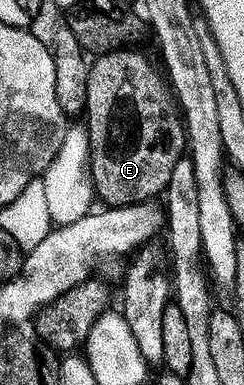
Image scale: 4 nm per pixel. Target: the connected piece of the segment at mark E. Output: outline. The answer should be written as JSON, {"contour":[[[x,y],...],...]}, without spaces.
{"contour":[[[120,47],[112,53],[103,56],[96,56],[87,74],[87,107],[85,118],[87,117],[87,133],[89,138],[89,172],[95,186],[95,192],[100,202],[104,201],[107,207],[126,207],[150,202],[155,196],[166,194],[170,187],[170,179],[173,177],[174,168],[179,160],[185,157],[189,149],[187,130],[182,116],[177,115],[177,105],[173,99],[173,90],[168,78],[161,72],[160,66],[155,65],[143,53],[134,53],[130,47]]]}

